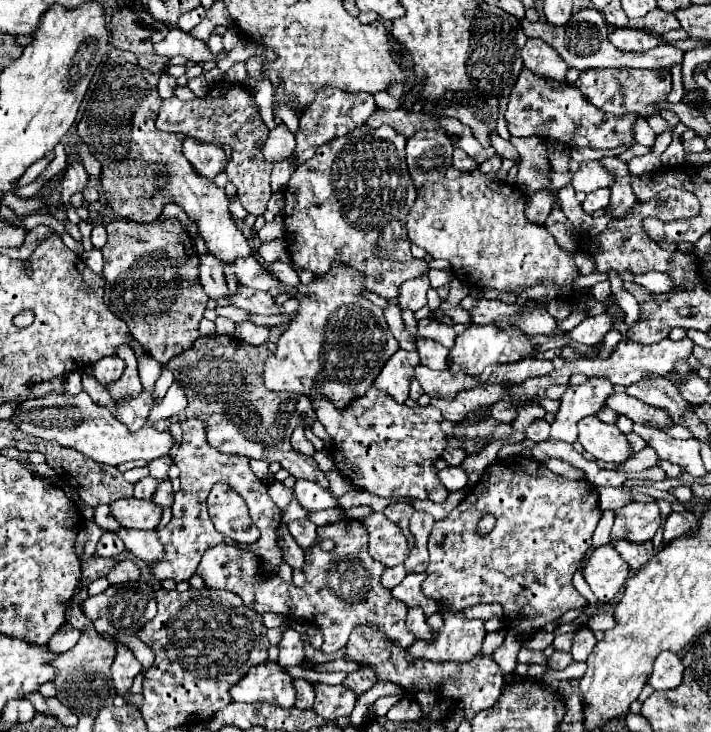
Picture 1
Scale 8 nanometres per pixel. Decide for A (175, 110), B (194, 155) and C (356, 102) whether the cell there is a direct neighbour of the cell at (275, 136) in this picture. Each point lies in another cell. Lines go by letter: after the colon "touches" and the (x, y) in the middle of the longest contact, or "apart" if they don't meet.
A: touches (265, 158)
B: apart
C: touches (295, 145)

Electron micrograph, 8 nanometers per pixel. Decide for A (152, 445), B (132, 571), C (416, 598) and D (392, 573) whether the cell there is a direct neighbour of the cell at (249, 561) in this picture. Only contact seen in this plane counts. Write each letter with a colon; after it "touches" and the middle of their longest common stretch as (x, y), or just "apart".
A: apart
B: apart
C: touches (398, 599)
D: touches (382, 582)

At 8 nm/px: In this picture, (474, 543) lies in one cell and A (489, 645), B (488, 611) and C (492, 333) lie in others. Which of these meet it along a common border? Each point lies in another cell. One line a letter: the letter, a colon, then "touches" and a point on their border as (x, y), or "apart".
A: touches (504, 639)
B: touches (488, 602)
C: apart

